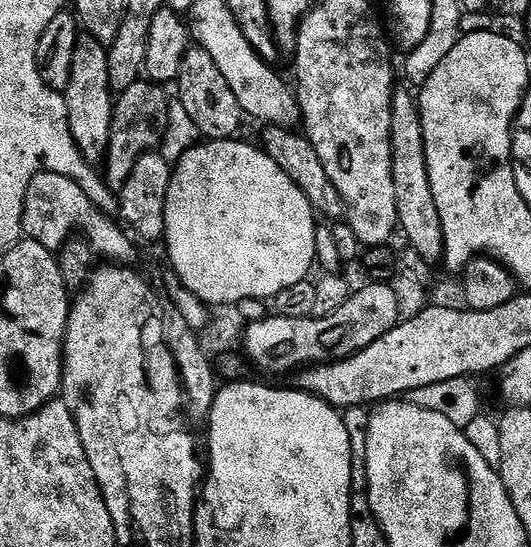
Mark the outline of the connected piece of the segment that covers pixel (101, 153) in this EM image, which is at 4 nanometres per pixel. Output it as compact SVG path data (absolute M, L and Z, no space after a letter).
M79 35L77 46L73 50L73 70L69 74L69 86L65 93L71 137L83 159L92 166L102 165L107 159L107 143L115 109L109 82L107 50L108 45L97 42L97 38Z

